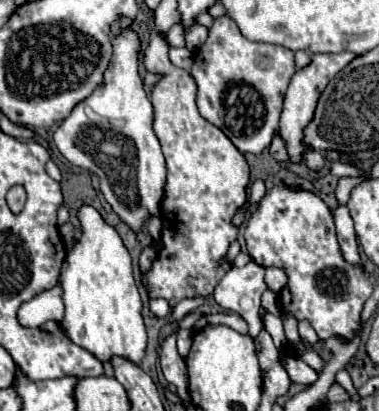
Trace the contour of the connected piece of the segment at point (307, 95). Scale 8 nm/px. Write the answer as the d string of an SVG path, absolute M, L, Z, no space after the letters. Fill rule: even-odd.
M347 51L345 53L317 53L317 55L313 55L311 63L305 69L295 71L295 75L289 83L289 89L285 93L283 113L281 113L281 121L279 121L279 129L277 129L277 135L285 141L289 163L303 161L303 155L309 149L307 143L303 141L303 135L305 135L305 127L309 125L309 119L313 119L317 99L319 99L321 91L327 87L329 79L333 79L333 75L337 75L337 71L345 69L353 59L355 59L355 53L347 53Z

